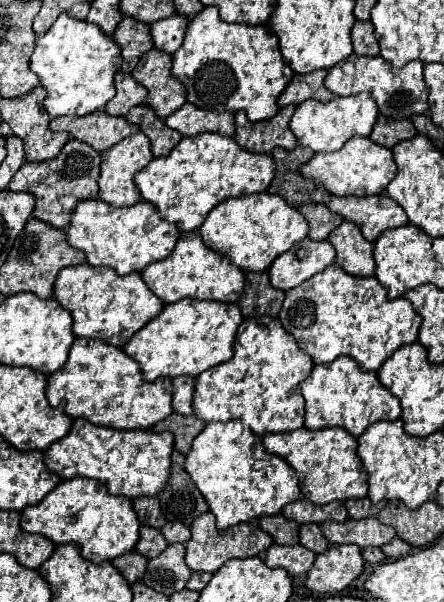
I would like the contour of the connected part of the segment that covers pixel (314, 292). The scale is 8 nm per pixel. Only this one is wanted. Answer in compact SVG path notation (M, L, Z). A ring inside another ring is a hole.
M329 265L285 295L279 321L317 365L333 363L337 357L347 355L365 371L377 371L395 349L417 341L419 315L407 299L399 297L391 301L377 277L355 277L339 265Z

